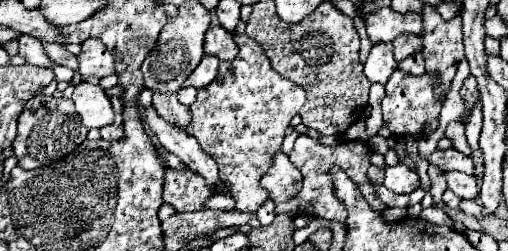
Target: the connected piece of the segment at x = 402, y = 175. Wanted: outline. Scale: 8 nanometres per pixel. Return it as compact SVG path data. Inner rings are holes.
M396 164L396 166L386 166L384 186L396 194L410 194L414 188L420 186L420 180L418 174L408 166Z

